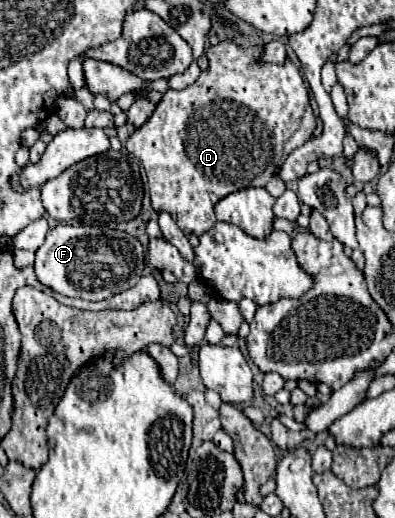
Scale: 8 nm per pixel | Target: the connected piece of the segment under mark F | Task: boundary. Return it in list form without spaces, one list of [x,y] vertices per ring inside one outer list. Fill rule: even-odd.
[[[57,224],[47,232],[43,246],[35,252],[33,270],[37,280],[51,290],[83,300],[105,300],[133,288],[145,272],[145,252],[137,238],[107,226]]]

